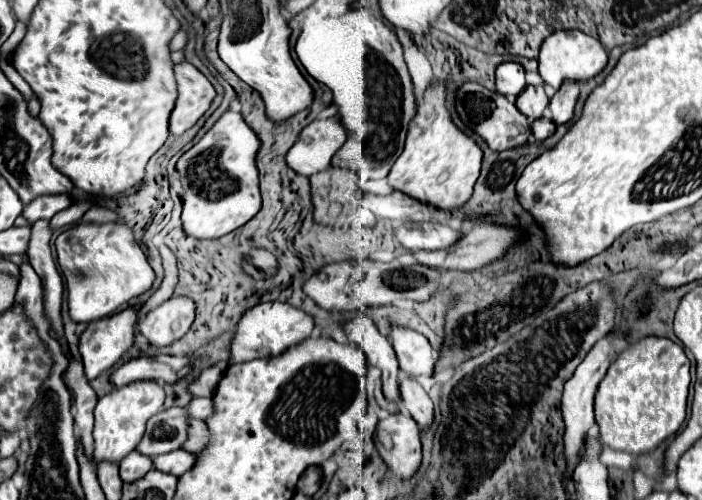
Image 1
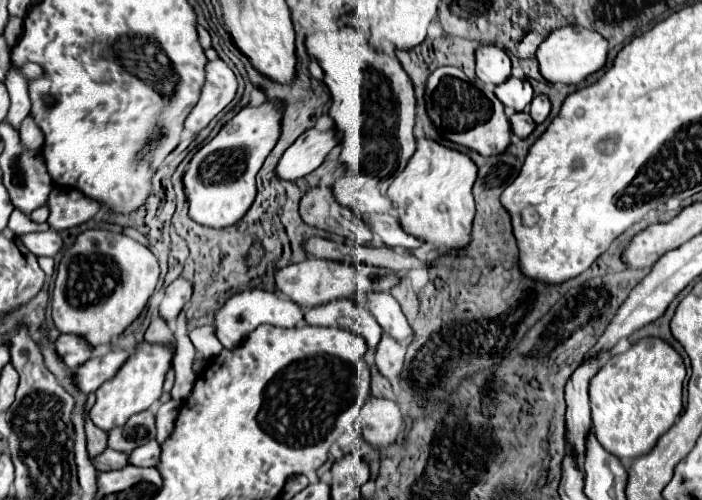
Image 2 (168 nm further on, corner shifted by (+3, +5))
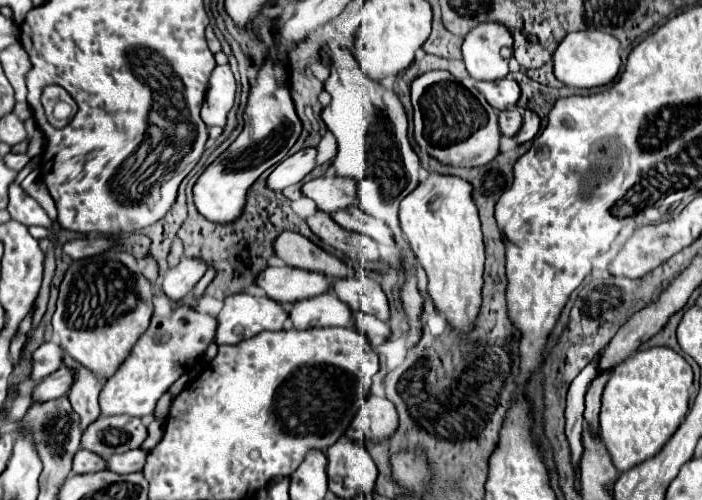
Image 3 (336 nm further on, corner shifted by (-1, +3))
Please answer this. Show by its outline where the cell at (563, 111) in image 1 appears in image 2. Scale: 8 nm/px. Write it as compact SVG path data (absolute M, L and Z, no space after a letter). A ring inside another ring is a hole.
M534 96L534 100L530 102L530 116L536 124L544 122L546 116L550 114L550 100L546 96Z

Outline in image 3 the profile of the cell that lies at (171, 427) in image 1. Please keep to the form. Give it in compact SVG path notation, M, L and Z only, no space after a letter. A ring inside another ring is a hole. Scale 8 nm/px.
M100 416L82 434L82 448L88 448L104 458L140 448L148 430L142 418L132 416Z

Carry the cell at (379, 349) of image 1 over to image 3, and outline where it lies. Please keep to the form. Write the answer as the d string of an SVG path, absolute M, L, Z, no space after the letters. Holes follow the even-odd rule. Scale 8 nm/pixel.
M314 296L298 302L290 310L290 320L294 328L308 330L318 326L342 326L354 328L354 310L348 308L338 296Z

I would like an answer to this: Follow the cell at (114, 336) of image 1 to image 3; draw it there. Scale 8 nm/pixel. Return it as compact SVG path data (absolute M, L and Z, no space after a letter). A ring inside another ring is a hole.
M46 342L34 352L34 368L32 378L42 380L44 376L50 376L64 364L64 348L58 342Z

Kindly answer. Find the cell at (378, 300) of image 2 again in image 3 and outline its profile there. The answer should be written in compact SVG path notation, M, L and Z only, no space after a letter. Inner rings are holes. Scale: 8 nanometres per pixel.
M340 278L332 282L332 292L352 310L372 314L382 322L390 322L388 298L374 278Z

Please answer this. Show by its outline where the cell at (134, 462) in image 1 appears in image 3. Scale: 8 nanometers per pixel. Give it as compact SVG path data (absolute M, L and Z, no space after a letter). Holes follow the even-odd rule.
M80 448L74 456L74 464L72 464L72 474L88 474L88 472L100 472L100 470L106 470L108 464L102 456L86 450L86 448Z

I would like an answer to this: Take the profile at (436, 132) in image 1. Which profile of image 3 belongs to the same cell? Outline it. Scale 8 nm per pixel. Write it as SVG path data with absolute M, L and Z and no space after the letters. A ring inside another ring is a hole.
M428 172L424 180L400 202L400 228L408 240L408 246L418 256L422 268L428 276L428 292L434 300L434 306L440 314L446 316L448 324L454 328L472 328L482 296L482 272L484 272L484 244L478 220L478 208L472 200L472 184L460 176L442 176L436 172Z

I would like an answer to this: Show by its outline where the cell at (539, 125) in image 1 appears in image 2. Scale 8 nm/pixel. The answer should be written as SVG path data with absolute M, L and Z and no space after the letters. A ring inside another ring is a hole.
M518 112L518 114L510 116L510 130L518 138L528 138L534 128L536 128L536 124L532 122L532 118L530 118L528 112Z

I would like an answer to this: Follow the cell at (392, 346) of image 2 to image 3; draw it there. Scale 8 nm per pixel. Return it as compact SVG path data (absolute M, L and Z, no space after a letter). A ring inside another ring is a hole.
M356 312L356 326L368 336L370 344L376 348L380 344L384 344L390 338L390 326L382 324L378 318L370 316L370 314L362 314Z

